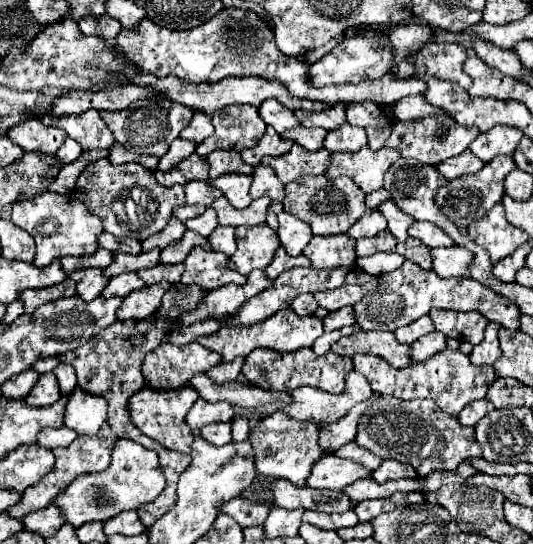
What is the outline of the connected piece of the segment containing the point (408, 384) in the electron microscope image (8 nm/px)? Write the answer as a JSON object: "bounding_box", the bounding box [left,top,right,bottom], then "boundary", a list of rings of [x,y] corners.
{"bounding_box":[353,348,497,416],"boundary":[[[449,348],[437,352],[435,356],[431,356],[425,362],[413,362],[405,368],[393,368],[387,362],[383,362],[383,358],[379,358],[379,356],[355,354],[353,368],[367,378],[367,382],[375,394],[389,394],[389,396],[395,396],[401,400],[431,398],[449,416],[459,416],[459,412],[467,404],[485,398],[487,388],[497,378],[491,366],[475,366],[475,364],[471,364],[467,354],[461,354],[459,350],[449,350]]]}

